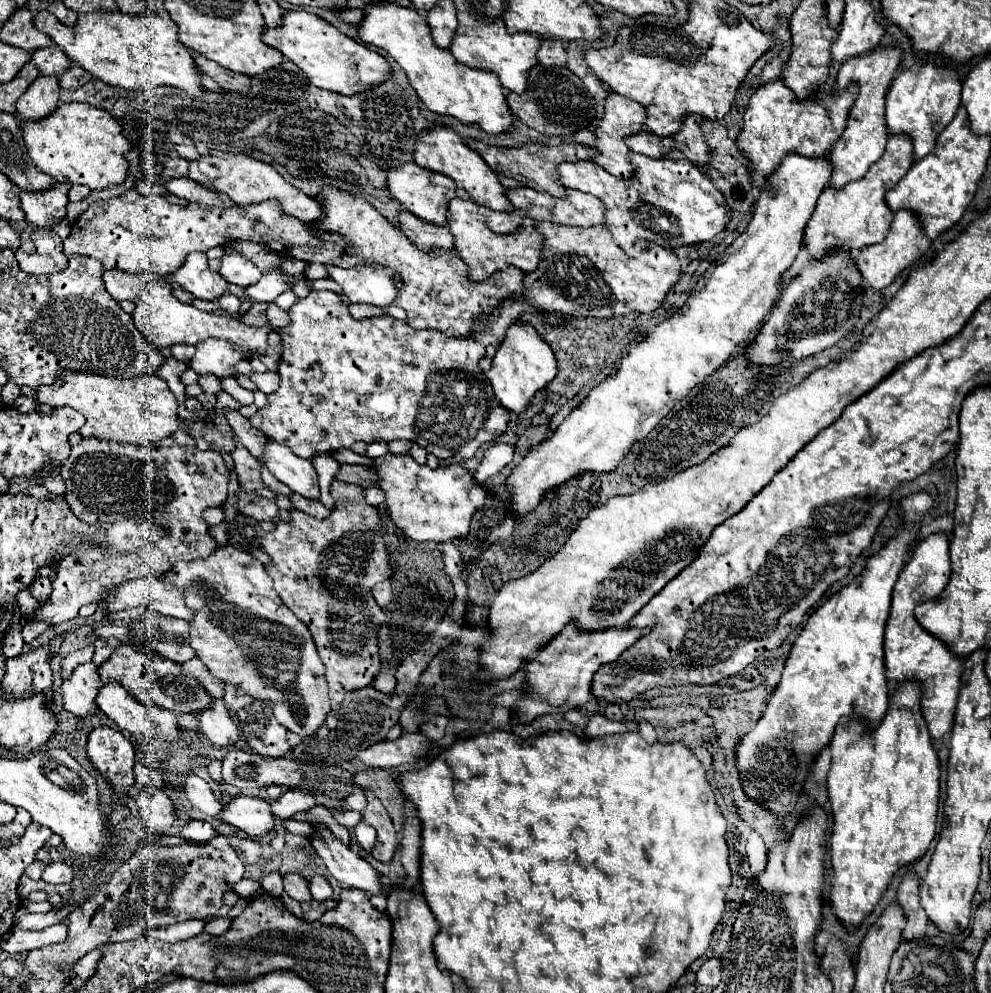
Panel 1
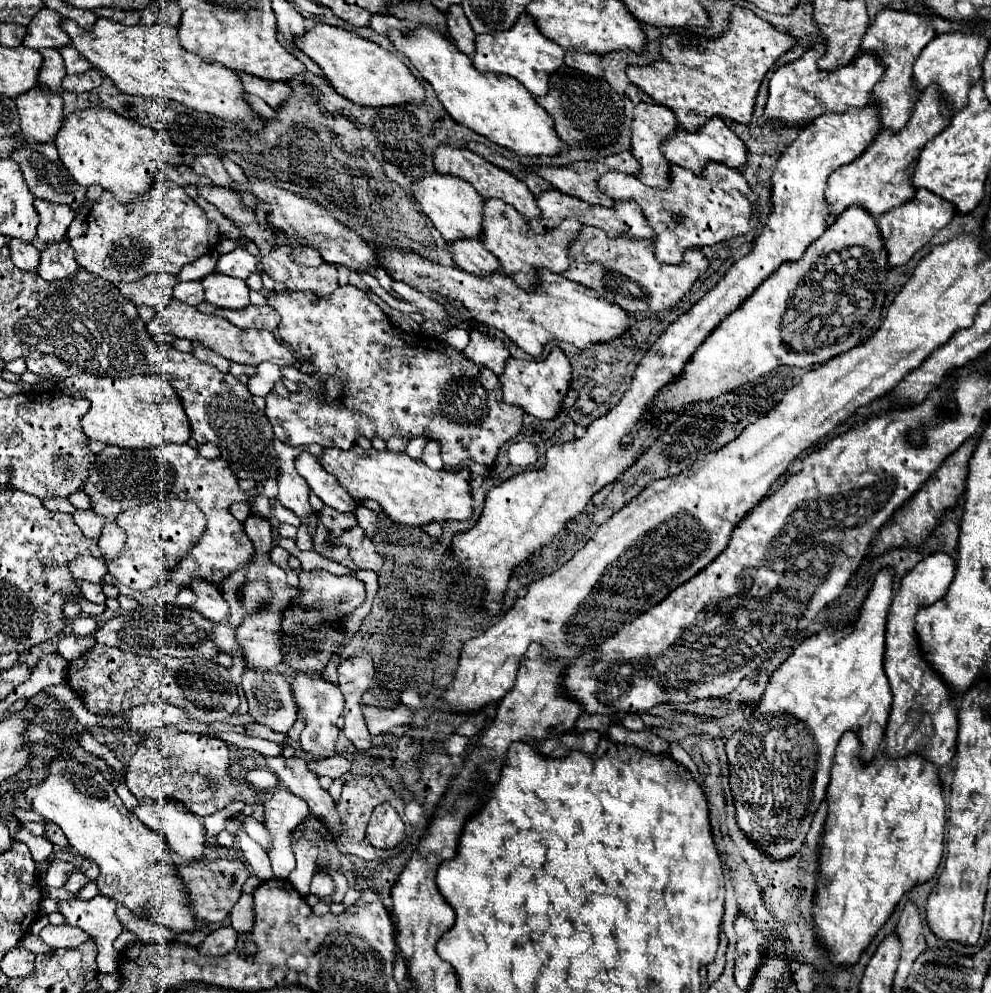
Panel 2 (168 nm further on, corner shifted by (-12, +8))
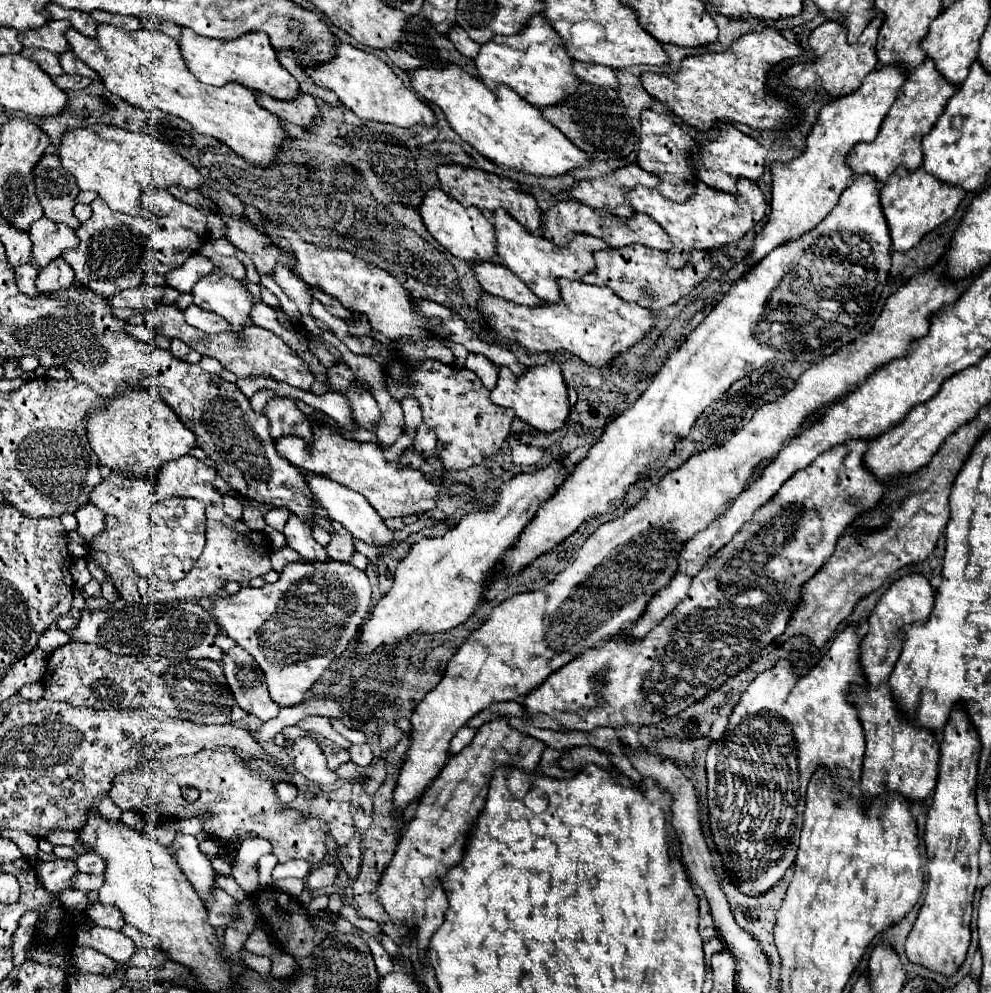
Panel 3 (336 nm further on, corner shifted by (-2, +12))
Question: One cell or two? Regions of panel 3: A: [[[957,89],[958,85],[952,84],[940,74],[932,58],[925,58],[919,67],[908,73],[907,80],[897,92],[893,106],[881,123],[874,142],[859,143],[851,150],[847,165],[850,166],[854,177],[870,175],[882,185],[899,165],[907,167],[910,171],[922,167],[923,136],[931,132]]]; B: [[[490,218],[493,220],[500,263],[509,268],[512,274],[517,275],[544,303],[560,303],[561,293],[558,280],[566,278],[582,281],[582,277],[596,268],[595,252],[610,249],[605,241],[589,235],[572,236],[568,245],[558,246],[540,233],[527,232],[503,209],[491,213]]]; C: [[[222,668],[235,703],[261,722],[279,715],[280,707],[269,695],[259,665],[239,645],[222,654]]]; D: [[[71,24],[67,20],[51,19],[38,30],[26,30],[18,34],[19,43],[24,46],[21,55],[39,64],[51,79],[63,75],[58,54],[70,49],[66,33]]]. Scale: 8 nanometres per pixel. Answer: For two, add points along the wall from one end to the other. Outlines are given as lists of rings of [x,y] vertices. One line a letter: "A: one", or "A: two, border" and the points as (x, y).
A: one
B: one
C: one
D: two, border (24, 47), (38, 47), (57, 55)

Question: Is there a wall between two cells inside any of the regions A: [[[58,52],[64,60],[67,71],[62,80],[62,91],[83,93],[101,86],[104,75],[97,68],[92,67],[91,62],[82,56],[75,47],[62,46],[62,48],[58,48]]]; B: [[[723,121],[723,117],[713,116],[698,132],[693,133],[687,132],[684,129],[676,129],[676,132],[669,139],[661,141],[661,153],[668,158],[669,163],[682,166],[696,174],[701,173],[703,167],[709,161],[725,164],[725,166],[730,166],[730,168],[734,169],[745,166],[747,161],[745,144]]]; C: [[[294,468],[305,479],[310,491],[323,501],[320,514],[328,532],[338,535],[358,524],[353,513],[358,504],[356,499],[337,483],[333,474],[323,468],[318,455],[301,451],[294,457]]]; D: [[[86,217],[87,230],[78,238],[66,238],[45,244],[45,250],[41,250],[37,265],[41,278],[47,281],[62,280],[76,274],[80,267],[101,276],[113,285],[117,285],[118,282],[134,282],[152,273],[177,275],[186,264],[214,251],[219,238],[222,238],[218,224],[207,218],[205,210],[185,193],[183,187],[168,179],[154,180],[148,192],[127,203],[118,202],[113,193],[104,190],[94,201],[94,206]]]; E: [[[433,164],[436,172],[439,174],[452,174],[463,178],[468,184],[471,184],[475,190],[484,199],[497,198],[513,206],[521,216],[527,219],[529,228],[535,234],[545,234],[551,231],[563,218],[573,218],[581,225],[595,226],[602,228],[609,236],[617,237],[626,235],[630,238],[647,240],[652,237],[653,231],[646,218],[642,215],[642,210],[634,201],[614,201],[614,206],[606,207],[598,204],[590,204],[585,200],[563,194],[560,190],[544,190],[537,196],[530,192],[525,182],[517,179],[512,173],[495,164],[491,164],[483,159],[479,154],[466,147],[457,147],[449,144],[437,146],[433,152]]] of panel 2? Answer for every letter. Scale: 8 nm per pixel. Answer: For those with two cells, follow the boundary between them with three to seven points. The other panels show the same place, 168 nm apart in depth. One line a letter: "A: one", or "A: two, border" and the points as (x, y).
A: two, border (92, 67), (80, 73), (67, 74)
B: one
C: two, border (324, 505), (332, 506), (338, 511), (352, 512)
D: two, border (68, 239), (68, 244), (74, 252), (73, 254), (79, 267)
E: two, border (534, 196), (534, 201), (540, 214), (527, 220)

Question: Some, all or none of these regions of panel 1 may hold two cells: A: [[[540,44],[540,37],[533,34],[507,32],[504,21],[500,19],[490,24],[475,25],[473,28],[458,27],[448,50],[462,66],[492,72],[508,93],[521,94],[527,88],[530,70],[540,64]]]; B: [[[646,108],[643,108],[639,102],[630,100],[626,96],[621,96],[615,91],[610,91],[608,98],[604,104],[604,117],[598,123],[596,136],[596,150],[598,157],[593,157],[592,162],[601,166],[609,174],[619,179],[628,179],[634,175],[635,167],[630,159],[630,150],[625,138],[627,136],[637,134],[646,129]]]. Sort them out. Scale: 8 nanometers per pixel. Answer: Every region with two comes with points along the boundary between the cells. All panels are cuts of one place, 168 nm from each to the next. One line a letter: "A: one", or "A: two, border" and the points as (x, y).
A: one
B: one

